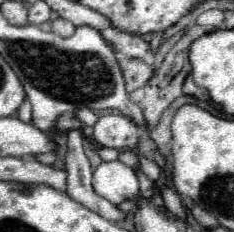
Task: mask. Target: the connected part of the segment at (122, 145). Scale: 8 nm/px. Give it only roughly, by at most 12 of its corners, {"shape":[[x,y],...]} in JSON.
{"shape":[[119,113],[95,123],[95,139],[119,151],[135,149],[139,127]]}

